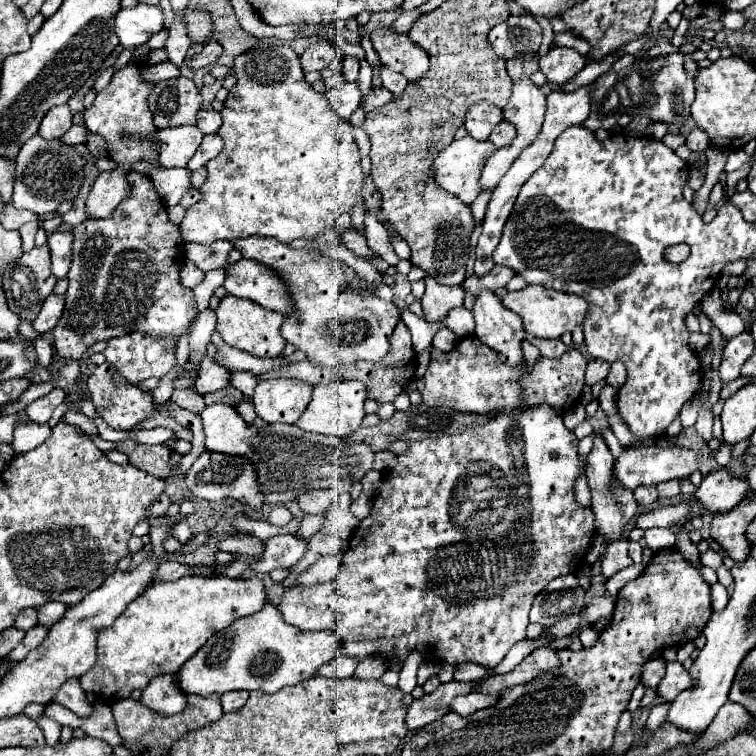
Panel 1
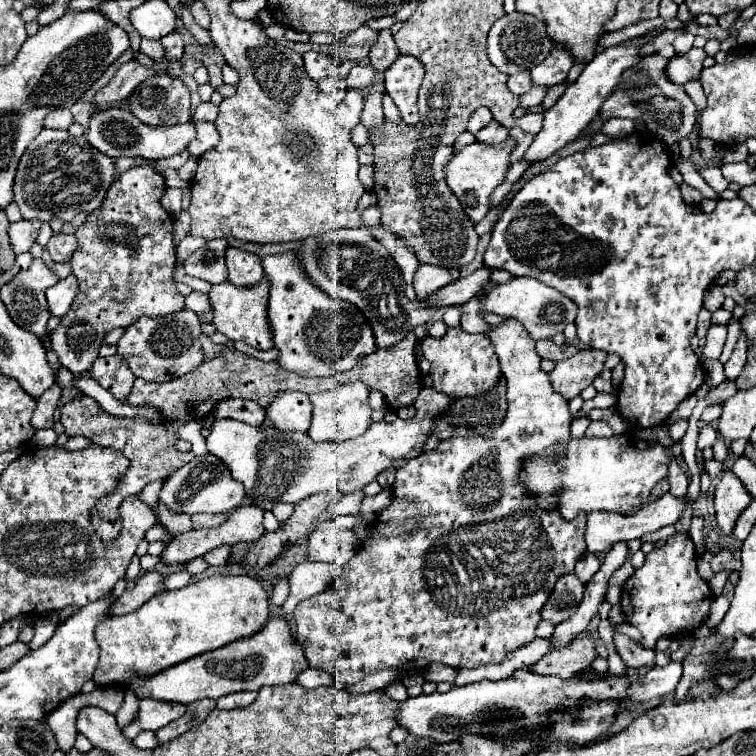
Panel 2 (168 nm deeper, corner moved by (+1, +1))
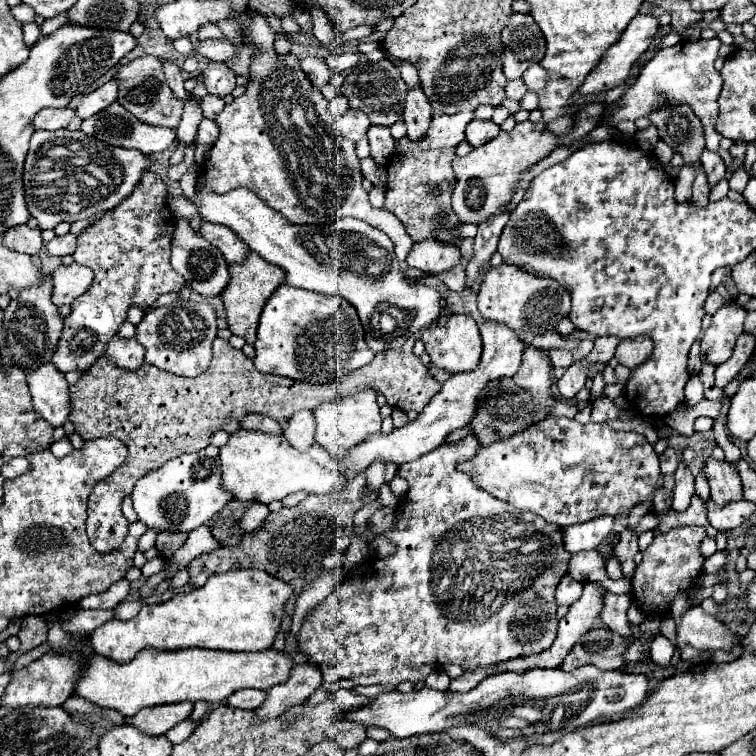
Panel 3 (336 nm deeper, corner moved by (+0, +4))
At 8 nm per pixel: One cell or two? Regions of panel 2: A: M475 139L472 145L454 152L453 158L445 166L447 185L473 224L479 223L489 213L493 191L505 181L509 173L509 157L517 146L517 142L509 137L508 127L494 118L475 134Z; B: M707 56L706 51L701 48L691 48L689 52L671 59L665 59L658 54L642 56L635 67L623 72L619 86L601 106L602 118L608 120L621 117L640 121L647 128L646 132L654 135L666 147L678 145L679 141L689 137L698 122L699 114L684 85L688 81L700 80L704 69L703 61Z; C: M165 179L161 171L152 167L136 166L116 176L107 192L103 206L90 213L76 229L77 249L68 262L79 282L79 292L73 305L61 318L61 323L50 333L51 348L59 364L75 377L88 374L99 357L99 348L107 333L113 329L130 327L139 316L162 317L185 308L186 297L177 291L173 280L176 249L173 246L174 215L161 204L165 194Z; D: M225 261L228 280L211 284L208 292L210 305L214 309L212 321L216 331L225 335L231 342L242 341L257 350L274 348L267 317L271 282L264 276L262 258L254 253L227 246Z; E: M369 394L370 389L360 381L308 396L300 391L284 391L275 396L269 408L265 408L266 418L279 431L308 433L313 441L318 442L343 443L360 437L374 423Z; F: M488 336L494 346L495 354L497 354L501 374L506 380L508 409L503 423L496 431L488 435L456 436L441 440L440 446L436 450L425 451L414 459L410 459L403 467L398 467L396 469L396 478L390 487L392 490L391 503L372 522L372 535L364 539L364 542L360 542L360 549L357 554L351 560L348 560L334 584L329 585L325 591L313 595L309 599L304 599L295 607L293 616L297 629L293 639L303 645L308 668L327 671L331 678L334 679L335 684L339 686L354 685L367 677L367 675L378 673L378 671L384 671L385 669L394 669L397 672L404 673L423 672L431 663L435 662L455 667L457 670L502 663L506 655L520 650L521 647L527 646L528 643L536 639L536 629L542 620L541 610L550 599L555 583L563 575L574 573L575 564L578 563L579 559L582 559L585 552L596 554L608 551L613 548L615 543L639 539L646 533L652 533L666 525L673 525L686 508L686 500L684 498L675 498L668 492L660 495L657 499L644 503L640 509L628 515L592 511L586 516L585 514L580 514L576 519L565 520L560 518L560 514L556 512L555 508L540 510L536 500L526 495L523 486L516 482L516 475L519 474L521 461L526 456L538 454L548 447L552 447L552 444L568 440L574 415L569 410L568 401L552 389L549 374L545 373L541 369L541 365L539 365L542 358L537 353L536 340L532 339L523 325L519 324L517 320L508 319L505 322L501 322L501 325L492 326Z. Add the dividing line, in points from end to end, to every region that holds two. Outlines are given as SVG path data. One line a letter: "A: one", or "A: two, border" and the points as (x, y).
A: two, border (509, 138), (495, 144), (476, 140)
B: two, border (668, 59), (663, 67), (663, 73), (676, 85), (683, 86)
C: one
D: two, border (264, 276), (251, 286), (235, 285), (228, 279)
E: two, border (308, 396), (312, 406), (308, 432)
F: two, border (586, 516), (583, 533), (586, 551)

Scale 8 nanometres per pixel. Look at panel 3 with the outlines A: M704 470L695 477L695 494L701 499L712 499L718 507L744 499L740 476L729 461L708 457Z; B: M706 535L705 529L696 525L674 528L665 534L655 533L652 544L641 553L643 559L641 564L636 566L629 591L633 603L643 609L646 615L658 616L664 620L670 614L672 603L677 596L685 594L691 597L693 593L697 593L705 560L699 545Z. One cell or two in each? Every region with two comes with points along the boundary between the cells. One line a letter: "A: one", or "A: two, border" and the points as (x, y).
A: two, border (704, 470), (708, 484), (710, 498)
B: one

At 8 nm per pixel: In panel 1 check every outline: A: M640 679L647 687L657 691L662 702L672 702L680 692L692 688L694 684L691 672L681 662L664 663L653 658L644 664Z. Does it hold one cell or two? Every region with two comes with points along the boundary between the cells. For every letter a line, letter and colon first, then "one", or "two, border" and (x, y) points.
A: two, border (665, 663), (665, 673), (659, 682), (657, 691)

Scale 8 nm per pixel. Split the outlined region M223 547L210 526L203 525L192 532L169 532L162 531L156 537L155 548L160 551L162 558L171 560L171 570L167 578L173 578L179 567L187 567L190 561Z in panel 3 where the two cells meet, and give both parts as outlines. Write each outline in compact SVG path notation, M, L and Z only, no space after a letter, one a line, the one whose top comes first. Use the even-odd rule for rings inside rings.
M203 525L203 527L192 530L188 533L182 546L174 552L172 558L169 558L171 560L171 570L168 571L167 578L172 579L177 568L187 567L194 558L221 547L223 547L223 544L220 544L217 537L214 537L210 526Z
M162 531L156 537L155 548L160 551L162 558L172 558L174 552L186 541L187 536L188 533L186 532Z

